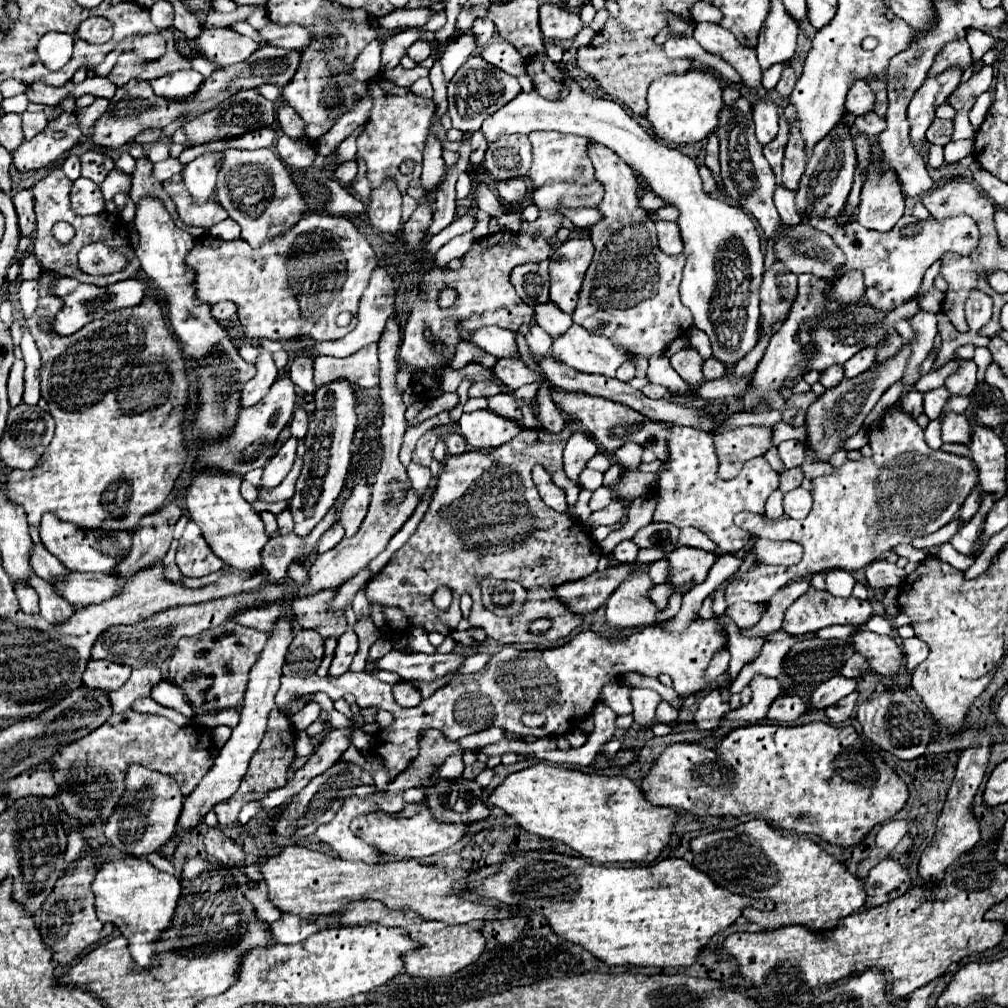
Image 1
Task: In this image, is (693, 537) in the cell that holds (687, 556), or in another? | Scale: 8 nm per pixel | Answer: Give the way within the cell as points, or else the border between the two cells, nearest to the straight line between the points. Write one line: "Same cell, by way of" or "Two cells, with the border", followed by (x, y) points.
Two cells, with the border (678, 546), (687, 545), (690, 547), (696, 547), (696, 549), (703, 549), (712, 553), (718, 553)

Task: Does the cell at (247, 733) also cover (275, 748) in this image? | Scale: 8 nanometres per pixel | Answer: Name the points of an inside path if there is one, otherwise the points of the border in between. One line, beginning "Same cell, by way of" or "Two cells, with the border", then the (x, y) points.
Two cells, with the border (215, 806), (218, 803), (231, 799), (232, 795), (236, 794), (247, 773), (254, 753), (264, 740), (270, 711), (277, 708)

